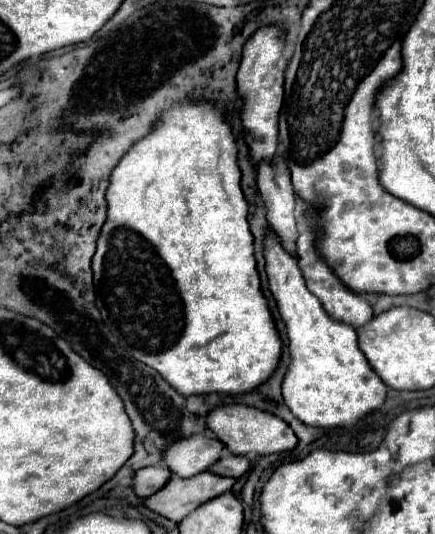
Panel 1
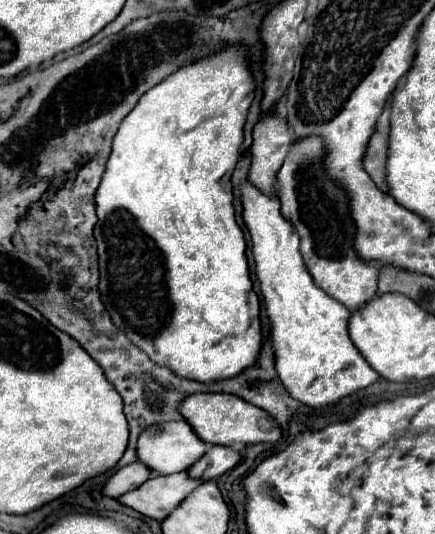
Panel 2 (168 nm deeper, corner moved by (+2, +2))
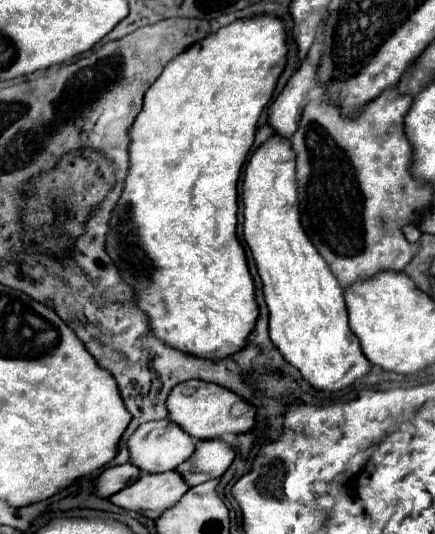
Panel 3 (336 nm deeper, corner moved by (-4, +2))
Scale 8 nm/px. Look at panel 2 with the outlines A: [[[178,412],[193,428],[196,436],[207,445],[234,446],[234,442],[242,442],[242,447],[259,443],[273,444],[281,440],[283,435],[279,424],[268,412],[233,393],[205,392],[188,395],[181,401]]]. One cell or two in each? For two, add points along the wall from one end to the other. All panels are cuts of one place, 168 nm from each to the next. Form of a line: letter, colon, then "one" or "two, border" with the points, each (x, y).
A: one

